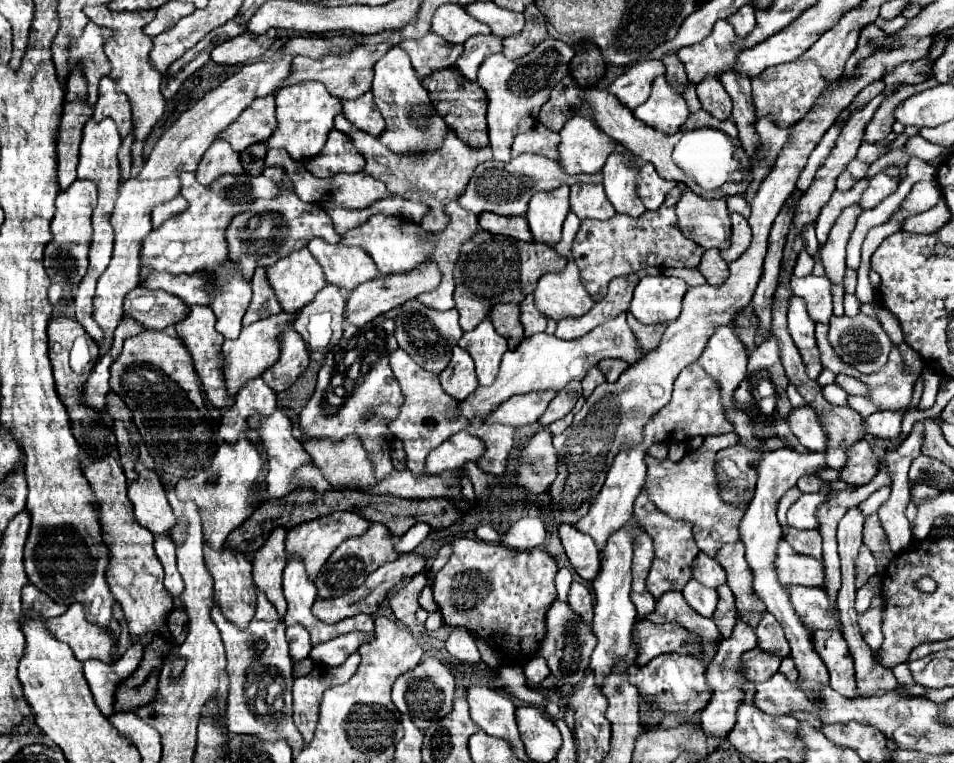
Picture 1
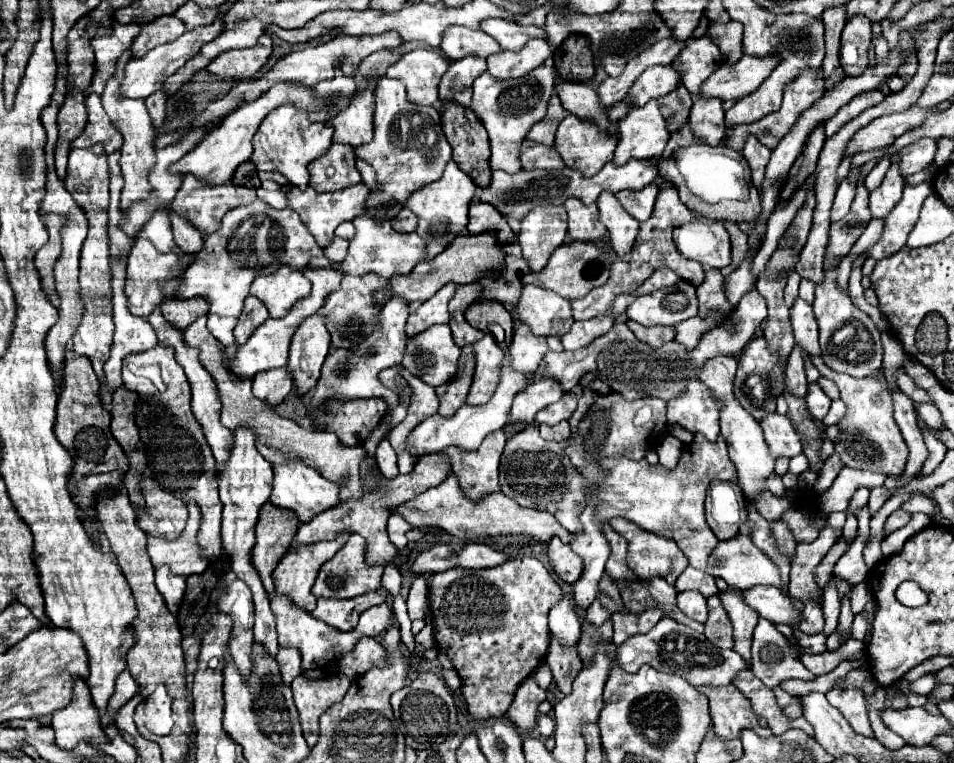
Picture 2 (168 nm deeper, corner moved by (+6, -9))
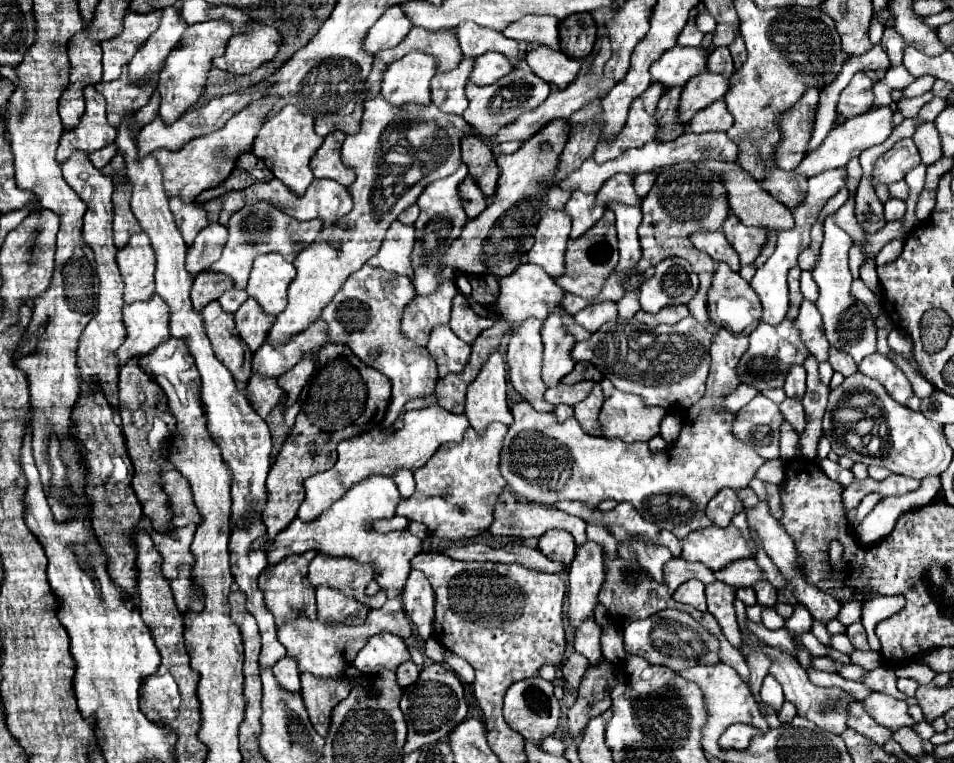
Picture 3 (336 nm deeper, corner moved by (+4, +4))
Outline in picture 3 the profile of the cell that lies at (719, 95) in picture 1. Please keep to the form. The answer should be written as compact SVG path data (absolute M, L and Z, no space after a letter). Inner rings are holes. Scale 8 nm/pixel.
M725 100L713 102L709 108L697 112L697 116L691 120L689 130L703 134L703 132L721 132L729 130L733 126L733 116L729 114Z

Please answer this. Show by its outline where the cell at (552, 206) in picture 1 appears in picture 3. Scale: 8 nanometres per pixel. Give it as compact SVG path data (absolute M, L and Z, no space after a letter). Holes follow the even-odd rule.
M545 208L535 232L535 244L531 252L527 252L527 260L531 264L539 264L551 278L559 278L565 274L565 250L569 232L571 220L565 210Z

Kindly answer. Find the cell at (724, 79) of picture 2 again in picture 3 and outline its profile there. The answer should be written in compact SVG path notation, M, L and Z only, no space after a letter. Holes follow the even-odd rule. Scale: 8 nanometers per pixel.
M705 70L703 74L691 78L681 92L681 122L685 122L687 126L695 116L695 112L723 98L727 90L729 90L729 80L721 74L713 74Z

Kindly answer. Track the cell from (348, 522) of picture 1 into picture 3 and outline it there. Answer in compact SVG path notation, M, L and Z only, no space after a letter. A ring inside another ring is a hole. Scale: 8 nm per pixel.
M305 552L305 554L293 554L287 556L277 566L271 566L258 578L258 586L263 590L263 602L267 610L275 616L275 624L281 626L285 618L291 618L293 614L305 614L309 618L317 618L317 606L315 606L315 588L307 580L307 568L311 560L317 556L317 552Z

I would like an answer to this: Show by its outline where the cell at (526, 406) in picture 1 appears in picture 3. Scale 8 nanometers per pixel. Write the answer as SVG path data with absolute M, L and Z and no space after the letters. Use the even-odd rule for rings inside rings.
M557 306L549 314L549 318L543 320L541 326L541 338L545 344L543 352L543 382L547 386L557 386L565 374L569 374L575 366L571 358L571 350L575 346L575 338L567 332L563 326L563 306Z

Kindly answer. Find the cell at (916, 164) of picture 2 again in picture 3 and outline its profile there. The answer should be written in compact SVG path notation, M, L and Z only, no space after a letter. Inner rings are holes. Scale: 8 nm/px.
M913 138L899 140L891 150L887 150L873 166L871 174L871 186L877 184L893 184L897 180L903 180L905 174L915 168L921 162L921 156L917 152L917 146Z

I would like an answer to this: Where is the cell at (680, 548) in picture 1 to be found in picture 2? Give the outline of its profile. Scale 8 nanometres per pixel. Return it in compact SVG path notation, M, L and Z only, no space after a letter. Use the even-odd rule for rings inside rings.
M617 517L617 519L611 519L609 521L611 527L621 533L627 543L629 543L629 557L627 557L627 563L629 567L635 571L635 575L639 575L641 581L649 581L653 579L655 575L663 577L667 583L675 585L675 579L681 575L681 571L689 565L687 557L683 555L683 551L677 547L677 543L673 539L667 539L663 535L655 535L655 533L647 533L643 531L641 527L637 527L635 523L631 523L629 519L623 519L623 517Z

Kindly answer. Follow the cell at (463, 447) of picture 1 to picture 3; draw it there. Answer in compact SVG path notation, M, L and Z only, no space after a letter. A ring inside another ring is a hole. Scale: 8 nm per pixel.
M371 476L359 484L355 484L345 498L337 500L321 518L315 522L301 522L295 518L281 534L277 534L275 540L269 540L269 536L261 538L261 546L267 550L267 568L273 566L279 560L285 560L289 554L301 554L309 550L317 550L319 554L325 556L349 556L357 560L359 564L373 564L375 568L375 580L379 586L387 592L387 598L395 598L401 594L405 580L411 572L411 558L421 552L421 540L413 536L410 531L392 531L388 533L367 530L367 518L377 520L377 518L393 518L395 508L401 502L399 490L395 482L389 476Z

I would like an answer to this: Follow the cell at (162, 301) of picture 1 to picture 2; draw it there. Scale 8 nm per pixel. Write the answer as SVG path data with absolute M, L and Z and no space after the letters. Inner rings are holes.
M165 299L161 303L163 317L179 331L187 329L199 315L207 313L205 299Z

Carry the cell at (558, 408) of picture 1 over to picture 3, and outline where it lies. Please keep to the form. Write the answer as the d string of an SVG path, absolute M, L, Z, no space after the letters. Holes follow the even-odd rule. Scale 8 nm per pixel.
M583 380L583 382L573 384L573 386L561 384L561 386L549 388L545 392L545 400L551 402L551 404L569 404L569 406L575 406L575 404L579 404L581 400L585 400L589 396L593 386L595 386L595 382L591 382L591 380Z

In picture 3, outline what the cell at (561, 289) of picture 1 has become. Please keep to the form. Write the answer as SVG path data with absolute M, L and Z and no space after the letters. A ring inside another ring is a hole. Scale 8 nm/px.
M523 262L517 266L513 274L499 278L499 298L497 302L491 304L489 310L491 314L509 322L523 322L525 318L531 316L545 320L549 312L561 304L561 298L563 298L563 290L555 284L555 280L549 274L545 274L545 270L541 270L541 266Z

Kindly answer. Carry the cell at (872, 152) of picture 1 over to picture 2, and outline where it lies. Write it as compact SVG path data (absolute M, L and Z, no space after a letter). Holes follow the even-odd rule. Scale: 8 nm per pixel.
M861 177L857 183L857 195L851 205L851 211L841 221L831 223L829 245L827 245L827 253L825 253L827 261L843 259L849 253L849 249L853 247L853 243L857 241L857 237L863 233L865 225L871 221L867 199L869 199L869 191L865 189L863 177Z

